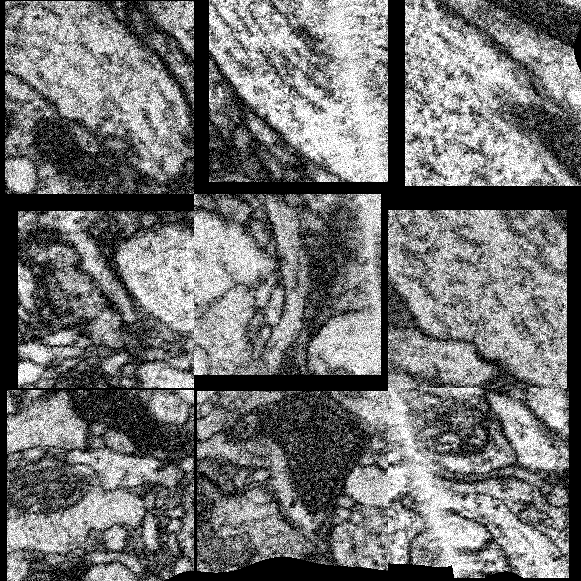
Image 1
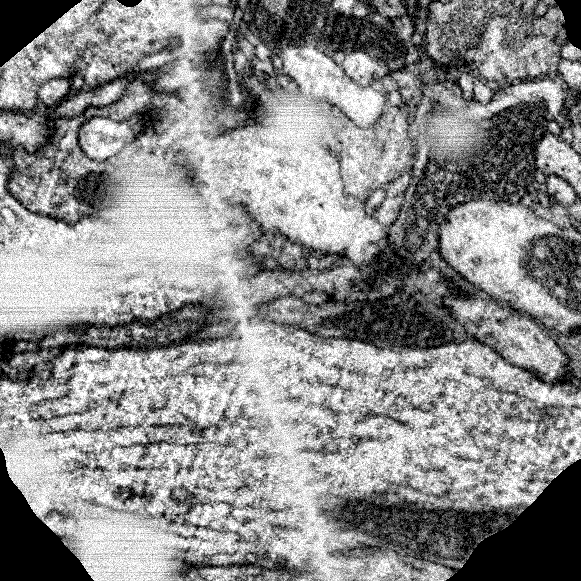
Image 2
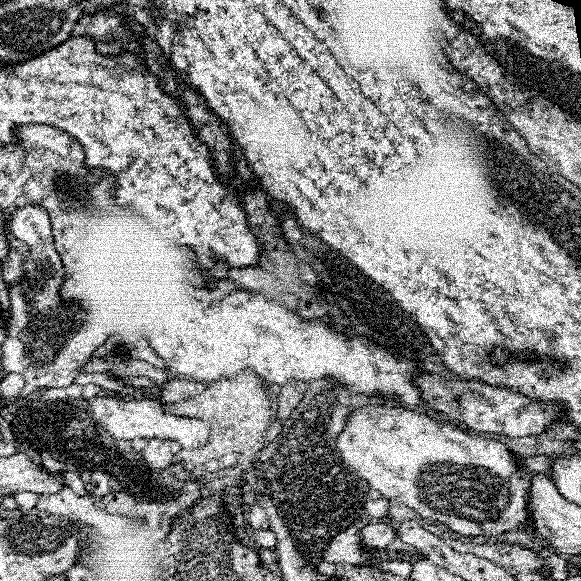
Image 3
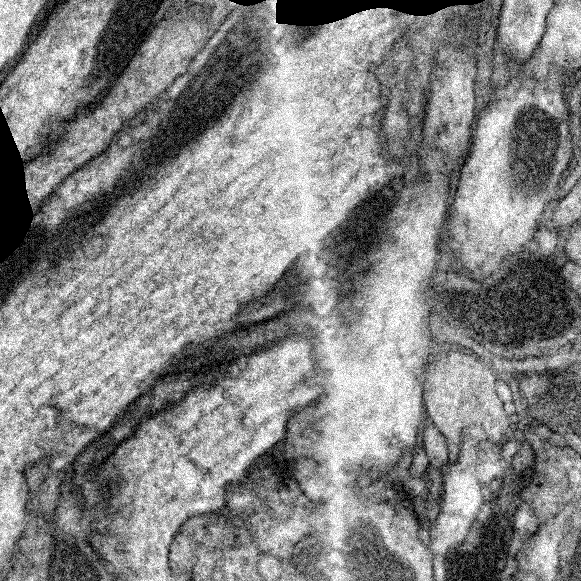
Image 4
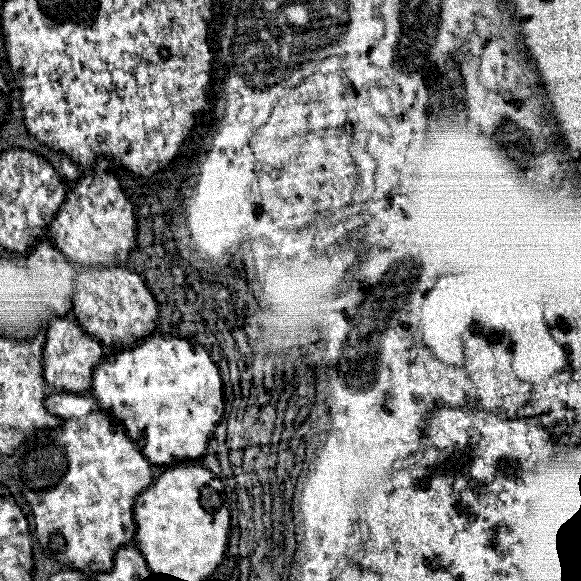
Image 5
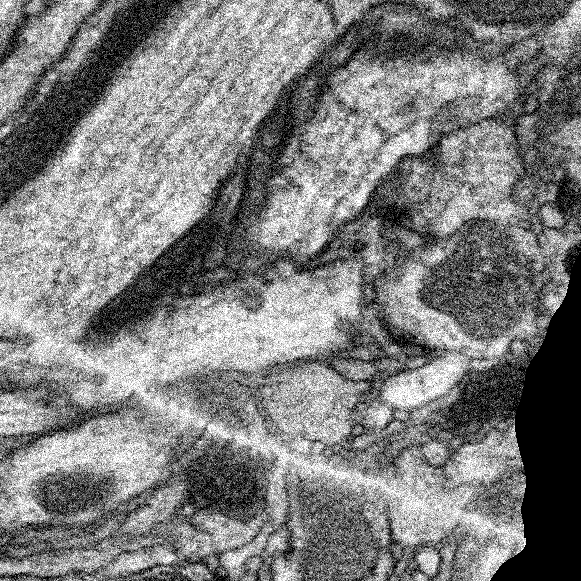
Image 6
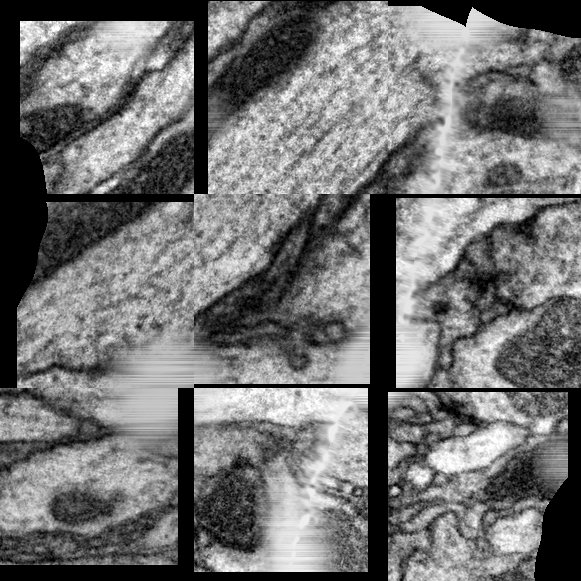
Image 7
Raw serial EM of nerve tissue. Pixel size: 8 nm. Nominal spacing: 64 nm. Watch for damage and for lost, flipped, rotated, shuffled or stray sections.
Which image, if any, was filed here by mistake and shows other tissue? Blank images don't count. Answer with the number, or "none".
5

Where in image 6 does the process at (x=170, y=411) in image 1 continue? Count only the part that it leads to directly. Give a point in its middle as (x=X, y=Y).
(x=375, y=416)

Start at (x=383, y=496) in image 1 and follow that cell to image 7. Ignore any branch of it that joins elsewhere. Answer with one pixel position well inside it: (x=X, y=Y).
(x=237, y=565)

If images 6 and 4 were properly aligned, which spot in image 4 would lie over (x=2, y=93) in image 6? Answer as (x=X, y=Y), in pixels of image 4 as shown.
(x=138, y=90)

